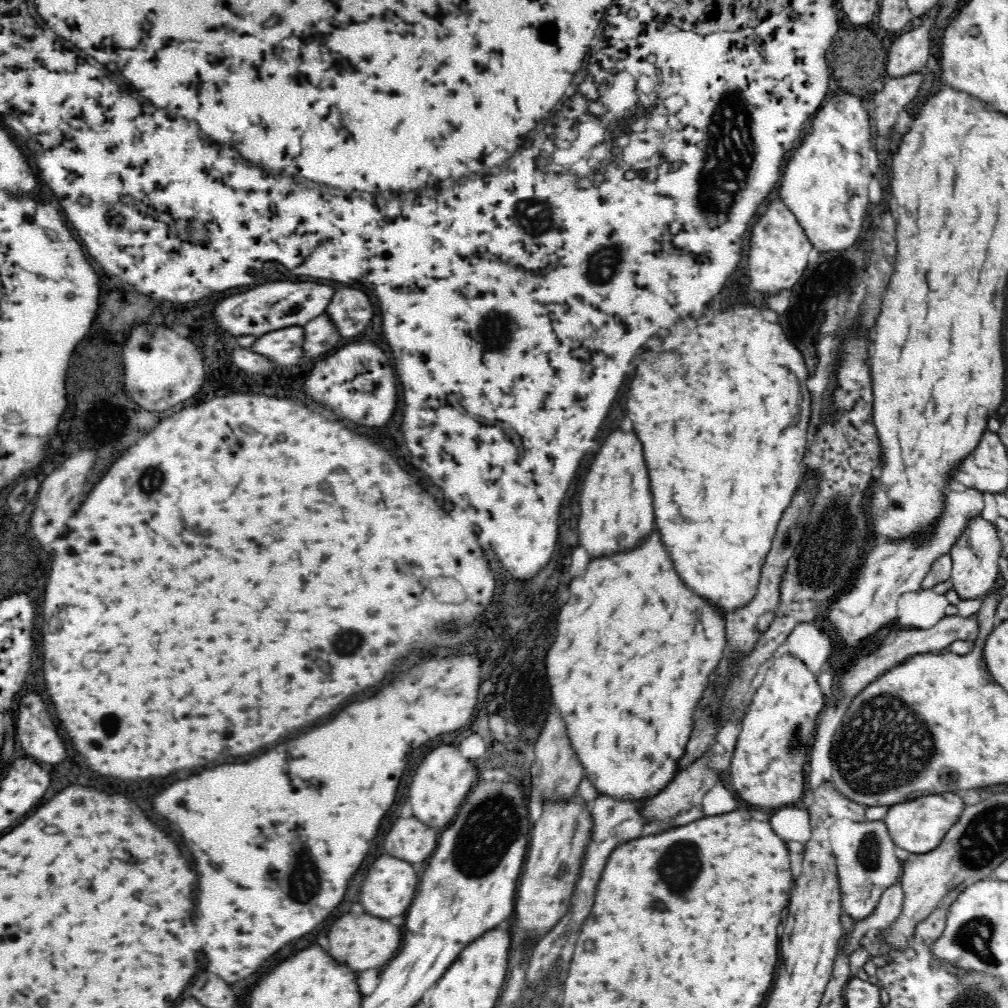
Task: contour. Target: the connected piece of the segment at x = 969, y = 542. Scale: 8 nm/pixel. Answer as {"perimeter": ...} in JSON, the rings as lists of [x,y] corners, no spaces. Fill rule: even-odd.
{"perimeter":[[[976,517],[969,522],[965,533],[961,534],[957,543],[953,544],[949,555],[952,559],[951,582],[960,601],[981,599],[990,593],[998,578],[1002,556],[1000,539],[1002,535],[1000,523],[990,523],[984,517]]]}

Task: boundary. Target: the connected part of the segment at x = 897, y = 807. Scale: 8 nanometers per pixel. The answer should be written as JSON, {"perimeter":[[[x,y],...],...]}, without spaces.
{"perimeter":[[[934,794],[916,798],[912,802],[902,802],[892,805],[883,821],[889,830],[894,846],[910,852],[910,854],[931,853],[937,846],[940,846],[946,833],[959,821],[964,810],[964,802],[956,794]]]}

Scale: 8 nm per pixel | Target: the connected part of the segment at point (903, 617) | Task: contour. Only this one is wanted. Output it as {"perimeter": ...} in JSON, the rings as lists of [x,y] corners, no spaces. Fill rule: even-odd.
{"perimeter":[[[921,588],[914,592],[904,592],[897,602],[897,618],[906,629],[928,630],[946,616],[944,612],[948,604],[946,595],[934,593],[932,589]]]}

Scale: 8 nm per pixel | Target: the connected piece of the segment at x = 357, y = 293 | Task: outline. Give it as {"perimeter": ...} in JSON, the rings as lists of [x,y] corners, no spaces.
{"perimeter":[[[347,286],[335,289],[324,313],[334,323],[340,338],[350,338],[366,330],[374,316],[374,304],[364,290]]]}

